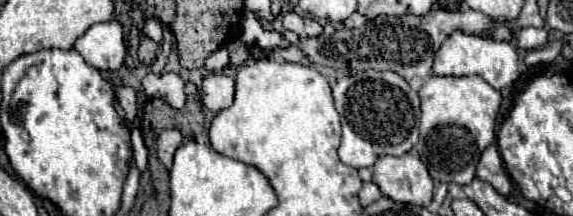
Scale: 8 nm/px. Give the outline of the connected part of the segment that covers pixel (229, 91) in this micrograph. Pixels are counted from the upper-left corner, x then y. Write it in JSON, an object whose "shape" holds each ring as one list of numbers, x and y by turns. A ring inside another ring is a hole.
{"shape":[[209,74,203,80,201,100,205,108,209,108,213,114,229,108,233,104,233,78,225,74]]}

